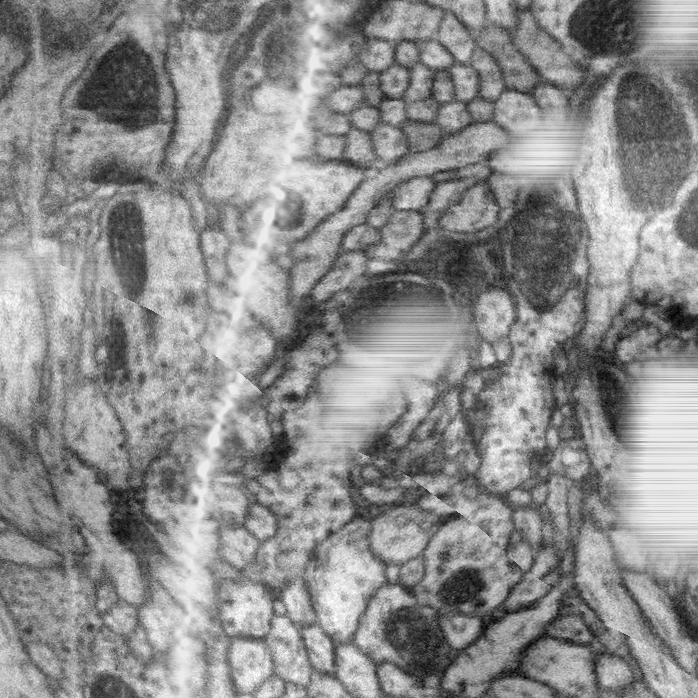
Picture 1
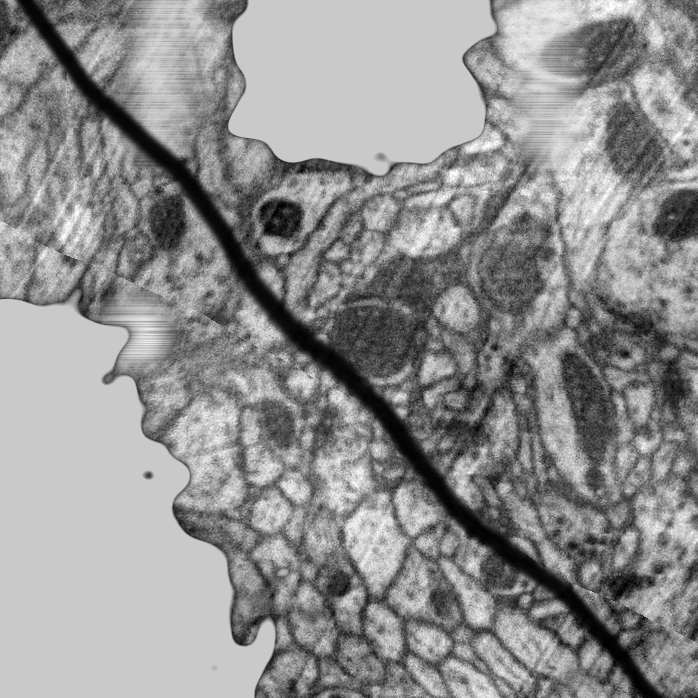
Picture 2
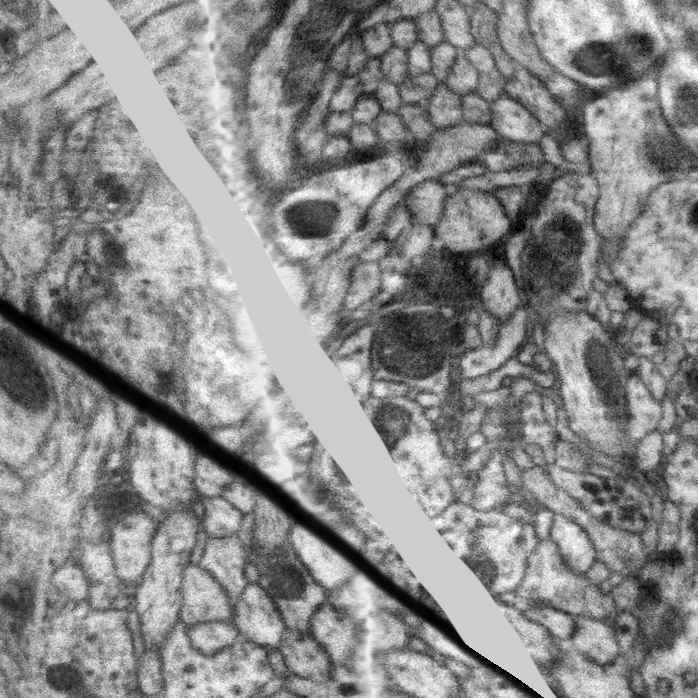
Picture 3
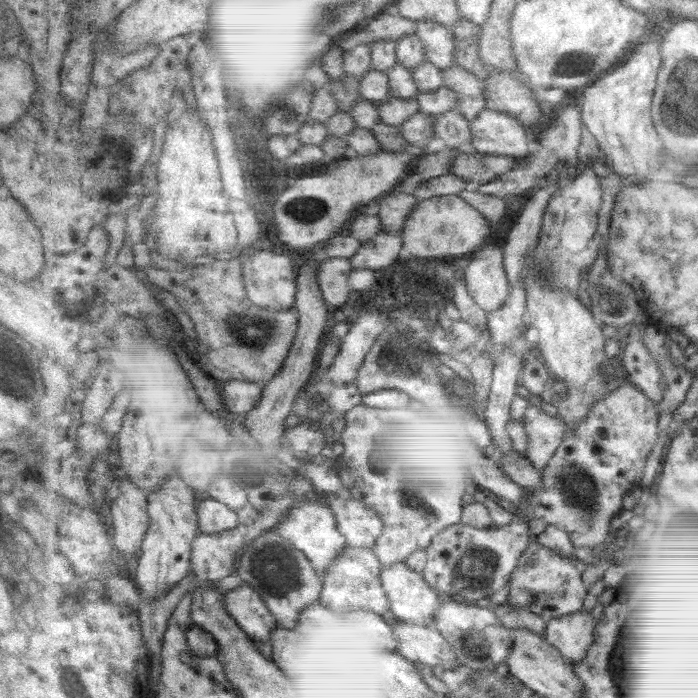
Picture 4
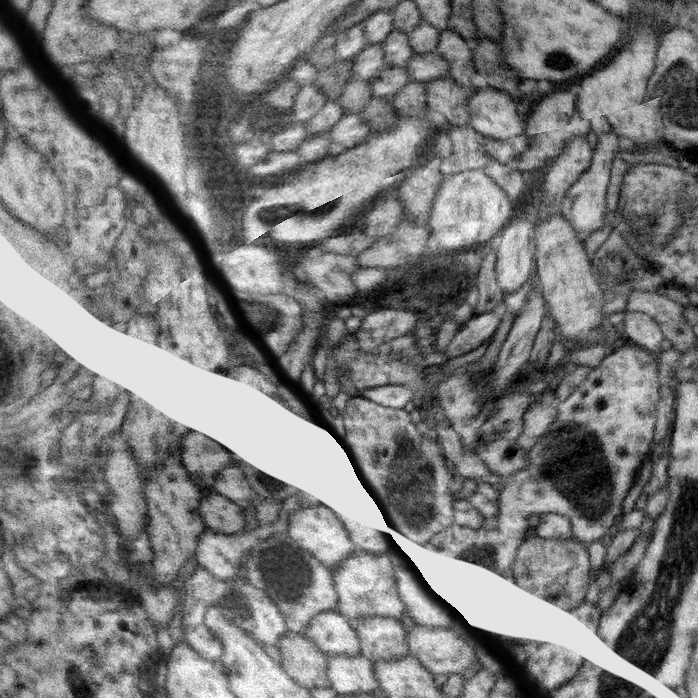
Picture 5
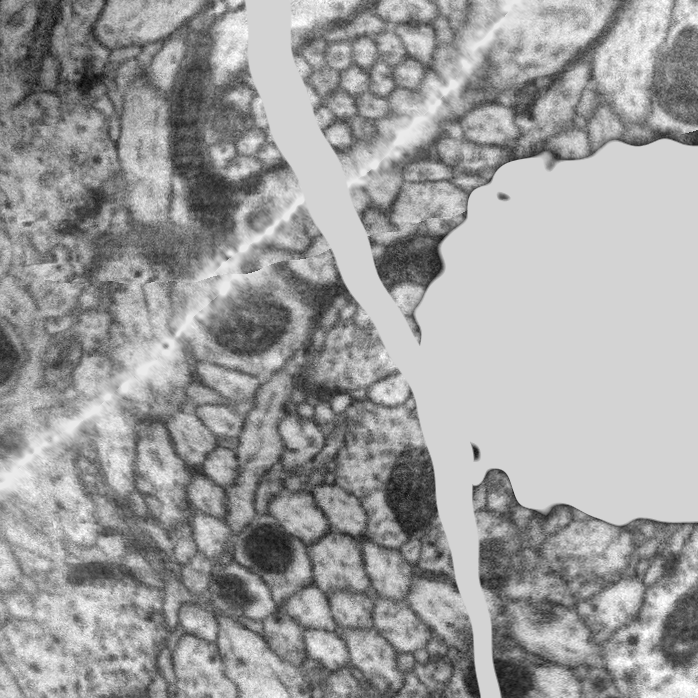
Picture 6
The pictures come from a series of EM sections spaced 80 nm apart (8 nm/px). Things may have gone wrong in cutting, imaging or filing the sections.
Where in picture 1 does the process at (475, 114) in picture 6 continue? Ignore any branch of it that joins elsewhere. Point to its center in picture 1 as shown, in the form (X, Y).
(520, 114)

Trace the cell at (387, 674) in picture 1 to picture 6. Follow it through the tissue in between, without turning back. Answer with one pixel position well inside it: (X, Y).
(351, 609)

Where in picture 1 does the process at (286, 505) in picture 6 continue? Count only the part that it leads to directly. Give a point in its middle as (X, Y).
(343, 579)

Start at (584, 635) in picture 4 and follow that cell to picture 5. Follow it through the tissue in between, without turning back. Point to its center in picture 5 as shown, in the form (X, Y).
(560, 659)

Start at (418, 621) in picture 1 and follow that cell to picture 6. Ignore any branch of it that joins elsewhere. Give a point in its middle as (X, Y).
(339, 562)

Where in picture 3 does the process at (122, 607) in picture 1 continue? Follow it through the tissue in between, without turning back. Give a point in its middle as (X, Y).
(72, 582)

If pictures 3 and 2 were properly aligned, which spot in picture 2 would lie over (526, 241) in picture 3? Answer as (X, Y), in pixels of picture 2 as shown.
(480, 247)

